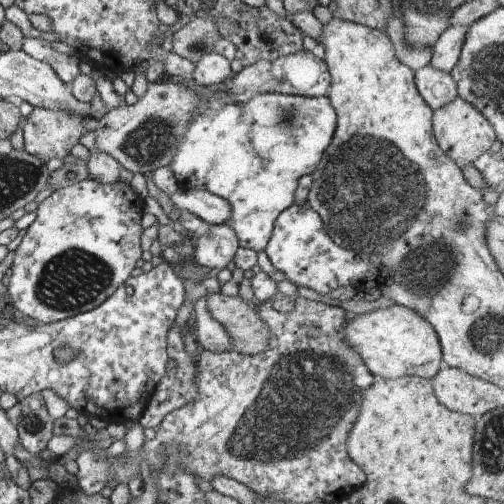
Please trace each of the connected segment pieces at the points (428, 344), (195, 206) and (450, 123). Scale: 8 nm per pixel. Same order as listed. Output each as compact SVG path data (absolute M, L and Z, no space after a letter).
M404 305L372 310L347 321L344 326L344 338L376 378L417 376L432 380L443 365L440 342L433 326L415 310Z
M182 188L170 196L174 206L180 211L196 214L200 220L204 220L209 225L228 222L228 218L232 214L230 202L226 202L224 198L212 195L208 191Z
M456 97L450 104L433 110L432 126L434 136L442 149L456 166L461 169L469 162L473 162L478 155L489 150L494 140L497 140L494 127L487 118L480 114L472 104Z

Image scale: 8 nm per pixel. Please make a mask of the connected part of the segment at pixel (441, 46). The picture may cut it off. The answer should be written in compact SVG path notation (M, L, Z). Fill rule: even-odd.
M451 25L448 30L434 44L431 49L431 60L429 65L436 70L441 70L450 73L451 70L458 64L460 58L462 44L466 38L468 27L462 25Z

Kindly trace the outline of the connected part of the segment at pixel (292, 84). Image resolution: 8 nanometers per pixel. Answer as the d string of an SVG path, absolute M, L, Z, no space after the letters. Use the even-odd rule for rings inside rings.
M302 48L294 54L276 58L272 62L270 60L258 60L254 64L244 66L240 72L232 74L231 80L228 80L225 84L225 91L234 104L242 104L243 102L248 102L254 96L264 93L288 93L289 95L300 95L303 97L327 97L330 85L331 76L328 72L328 65L316 57L312 51Z

